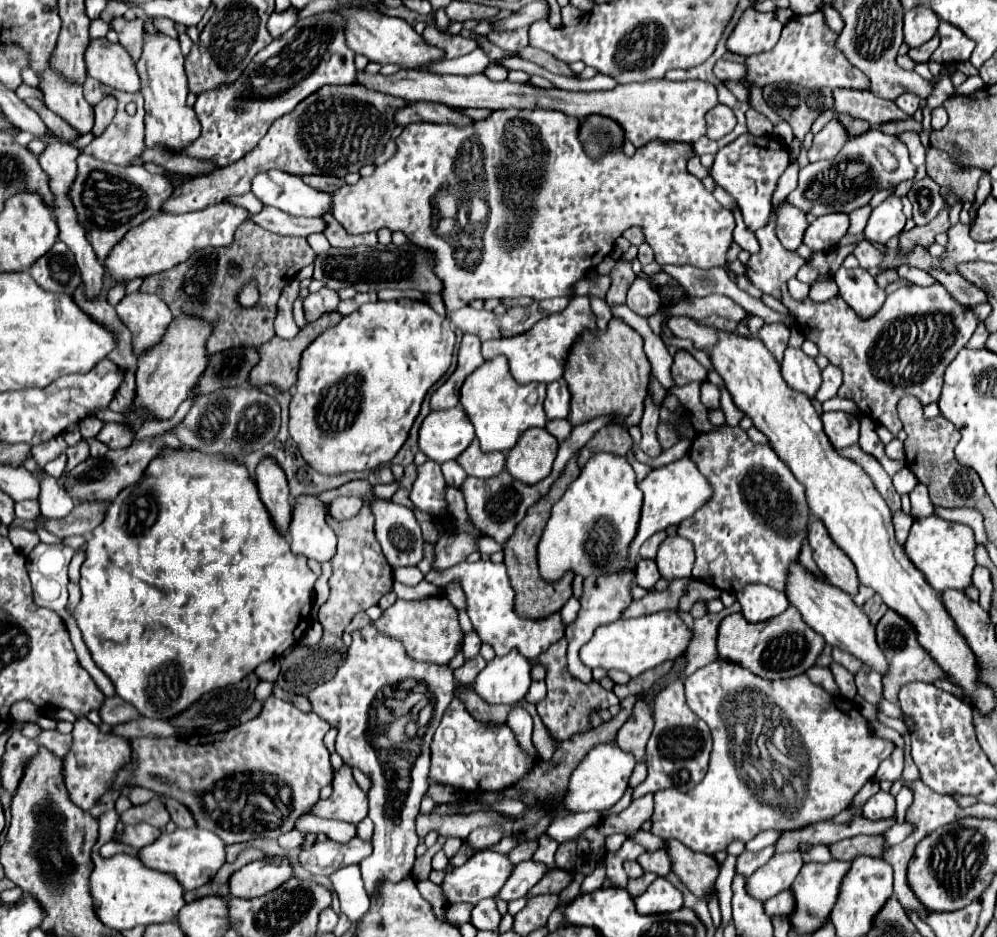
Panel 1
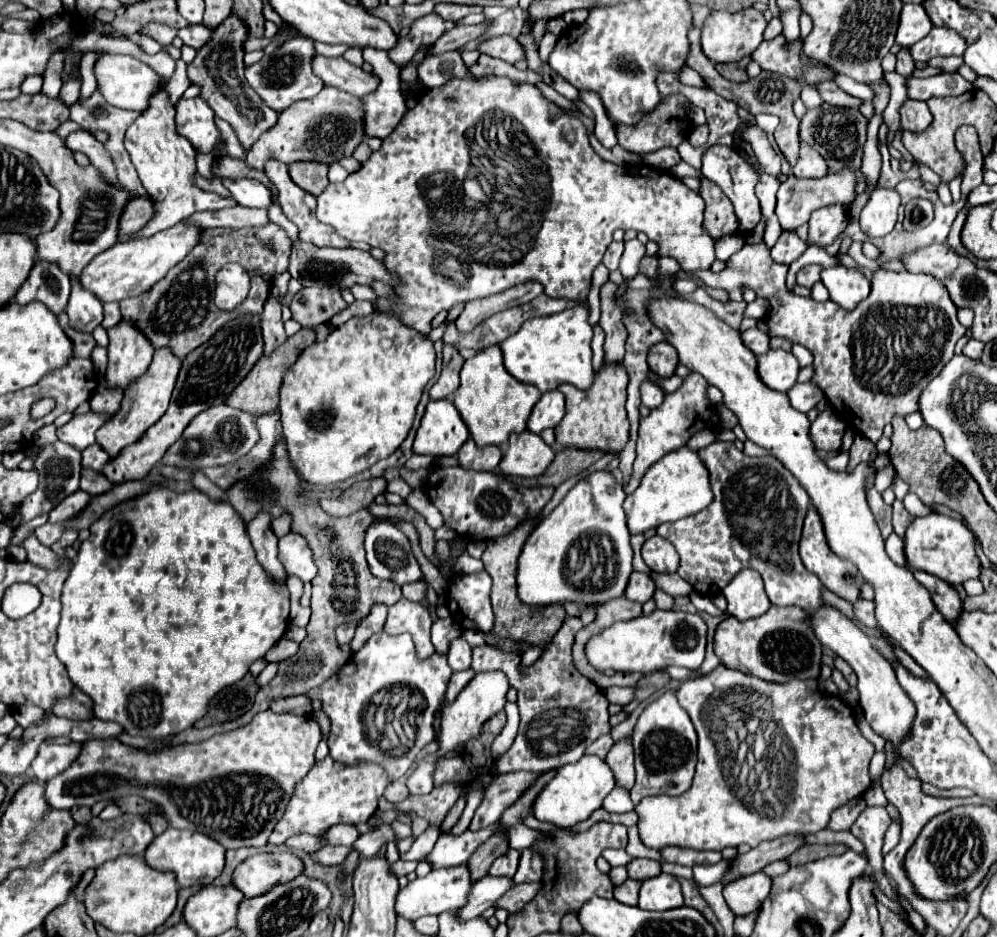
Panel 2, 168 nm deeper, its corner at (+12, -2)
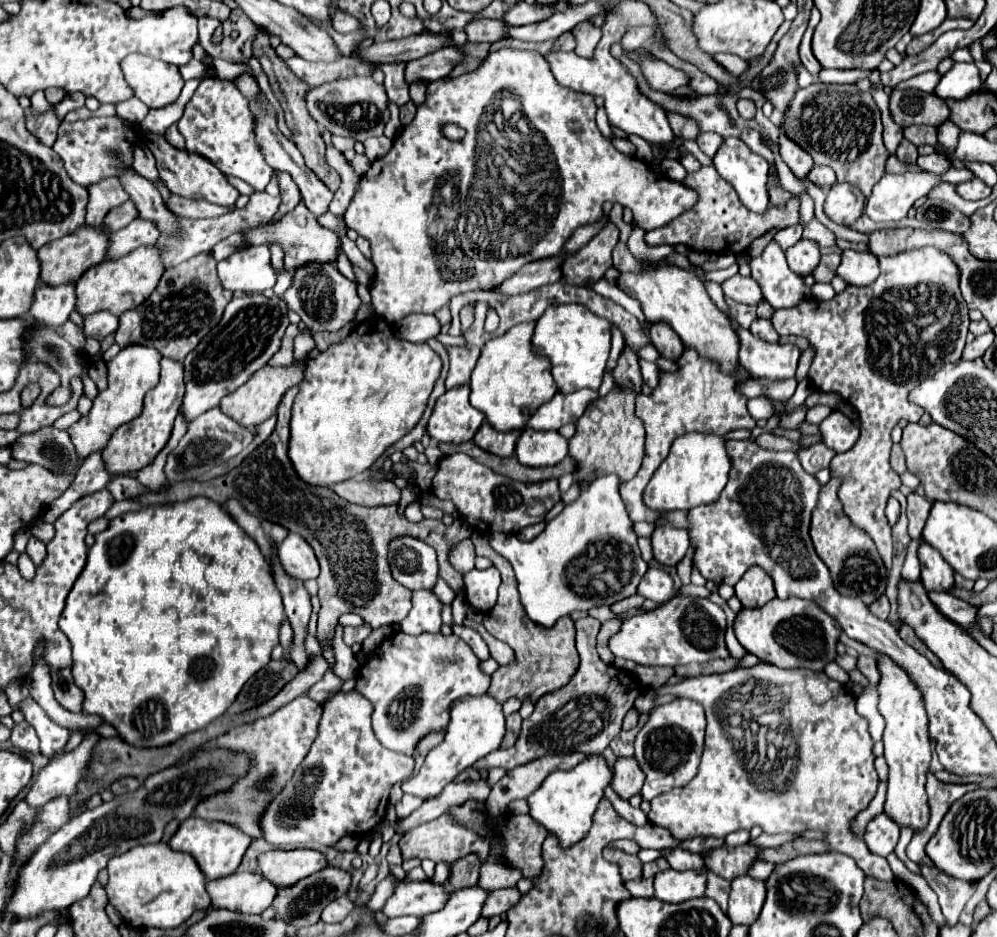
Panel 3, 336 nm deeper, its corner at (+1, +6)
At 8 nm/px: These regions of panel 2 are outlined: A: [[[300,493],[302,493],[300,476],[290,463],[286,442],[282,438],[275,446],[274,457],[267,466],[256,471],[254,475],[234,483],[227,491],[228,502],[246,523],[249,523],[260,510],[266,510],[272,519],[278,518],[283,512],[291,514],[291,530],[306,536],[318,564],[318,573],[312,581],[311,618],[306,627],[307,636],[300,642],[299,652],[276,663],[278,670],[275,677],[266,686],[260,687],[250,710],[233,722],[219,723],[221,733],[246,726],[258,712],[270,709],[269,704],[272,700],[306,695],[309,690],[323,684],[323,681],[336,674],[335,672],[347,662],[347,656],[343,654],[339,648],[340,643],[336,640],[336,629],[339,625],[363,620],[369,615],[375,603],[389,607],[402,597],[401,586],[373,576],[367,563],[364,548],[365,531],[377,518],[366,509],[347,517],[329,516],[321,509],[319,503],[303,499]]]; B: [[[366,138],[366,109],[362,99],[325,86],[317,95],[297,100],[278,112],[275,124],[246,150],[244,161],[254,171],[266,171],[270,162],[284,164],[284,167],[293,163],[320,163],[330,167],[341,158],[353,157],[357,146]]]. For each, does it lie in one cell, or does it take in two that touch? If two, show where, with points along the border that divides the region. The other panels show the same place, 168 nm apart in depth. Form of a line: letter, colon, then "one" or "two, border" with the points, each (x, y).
A: one
B: one

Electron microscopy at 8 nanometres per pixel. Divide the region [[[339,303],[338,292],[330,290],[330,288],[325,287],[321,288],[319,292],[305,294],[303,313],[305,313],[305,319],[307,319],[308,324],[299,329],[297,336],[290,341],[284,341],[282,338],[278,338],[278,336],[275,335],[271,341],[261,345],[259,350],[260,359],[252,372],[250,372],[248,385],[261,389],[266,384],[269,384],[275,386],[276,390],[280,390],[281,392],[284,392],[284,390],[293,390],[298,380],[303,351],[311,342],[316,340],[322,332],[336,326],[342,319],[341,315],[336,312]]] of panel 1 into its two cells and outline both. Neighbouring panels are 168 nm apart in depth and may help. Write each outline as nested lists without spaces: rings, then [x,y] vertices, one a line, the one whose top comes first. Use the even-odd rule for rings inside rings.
[[[321,288],[319,292],[305,294],[303,300],[303,313],[307,323],[318,320],[324,314],[336,312],[340,303],[338,292],[330,288]]]
[[[337,312],[331,314],[324,314],[318,320],[309,322],[306,326],[299,329],[297,336],[290,341],[284,341],[282,338],[278,338],[277,335],[272,338],[271,341],[262,344],[260,347],[260,359],[257,365],[253,368],[249,375],[250,387],[261,389],[266,384],[275,386],[276,390],[284,392],[284,390],[291,391],[295,387],[295,383],[298,380],[298,373],[300,369],[301,355],[303,351],[316,340],[322,332],[336,326],[342,319],[341,315]]]

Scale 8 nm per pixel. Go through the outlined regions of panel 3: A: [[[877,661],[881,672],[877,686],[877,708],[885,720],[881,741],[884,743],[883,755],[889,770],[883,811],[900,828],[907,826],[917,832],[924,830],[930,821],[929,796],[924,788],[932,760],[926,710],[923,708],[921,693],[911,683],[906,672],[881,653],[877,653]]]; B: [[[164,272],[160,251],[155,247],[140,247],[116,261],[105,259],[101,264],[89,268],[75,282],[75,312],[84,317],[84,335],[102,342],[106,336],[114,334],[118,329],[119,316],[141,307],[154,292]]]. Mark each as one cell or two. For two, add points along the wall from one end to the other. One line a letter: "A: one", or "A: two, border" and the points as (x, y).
A: one
B: two, border (84, 317), (102, 310), (118, 317)

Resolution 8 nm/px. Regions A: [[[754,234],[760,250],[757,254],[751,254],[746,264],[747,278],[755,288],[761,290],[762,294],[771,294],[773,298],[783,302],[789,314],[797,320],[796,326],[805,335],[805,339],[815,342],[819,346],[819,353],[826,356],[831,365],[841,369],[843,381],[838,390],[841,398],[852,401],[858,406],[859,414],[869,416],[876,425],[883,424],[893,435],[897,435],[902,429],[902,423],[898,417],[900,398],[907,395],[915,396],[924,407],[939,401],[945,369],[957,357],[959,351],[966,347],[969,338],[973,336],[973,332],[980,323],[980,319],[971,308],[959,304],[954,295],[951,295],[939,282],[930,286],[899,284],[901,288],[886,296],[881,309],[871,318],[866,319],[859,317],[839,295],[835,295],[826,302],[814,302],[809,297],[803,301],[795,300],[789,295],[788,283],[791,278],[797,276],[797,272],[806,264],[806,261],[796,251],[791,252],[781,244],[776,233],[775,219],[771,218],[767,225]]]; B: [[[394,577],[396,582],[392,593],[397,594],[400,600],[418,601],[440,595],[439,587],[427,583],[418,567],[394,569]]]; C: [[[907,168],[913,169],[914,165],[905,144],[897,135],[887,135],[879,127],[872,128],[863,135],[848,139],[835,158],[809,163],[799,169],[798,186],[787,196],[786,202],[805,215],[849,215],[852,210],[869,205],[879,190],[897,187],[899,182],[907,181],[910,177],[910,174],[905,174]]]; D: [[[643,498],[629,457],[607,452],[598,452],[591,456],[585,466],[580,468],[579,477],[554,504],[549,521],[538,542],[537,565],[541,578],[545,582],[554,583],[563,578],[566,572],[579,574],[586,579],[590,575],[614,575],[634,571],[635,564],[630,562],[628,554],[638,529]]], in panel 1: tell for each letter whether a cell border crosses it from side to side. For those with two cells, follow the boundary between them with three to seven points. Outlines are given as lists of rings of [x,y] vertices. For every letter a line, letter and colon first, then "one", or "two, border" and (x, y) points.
A: one
B: two, border (423, 578), (419, 583), (411, 586), (400, 581), (396, 582)
C: one
D: one

